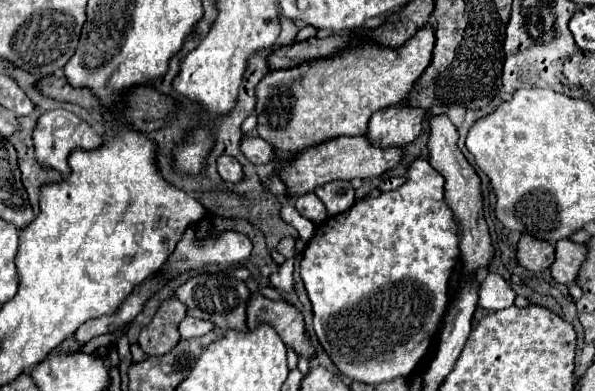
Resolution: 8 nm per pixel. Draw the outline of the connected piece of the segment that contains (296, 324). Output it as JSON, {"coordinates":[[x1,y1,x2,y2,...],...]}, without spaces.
{"coordinates":[[254,292,250,294,246,314,248,314,248,328,256,328,260,322,268,322,280,334,280,338,296,350,298,356,310,358,314,354,314,346,304,336,302,312,292,304,274,302,262,296,260,292]]}

